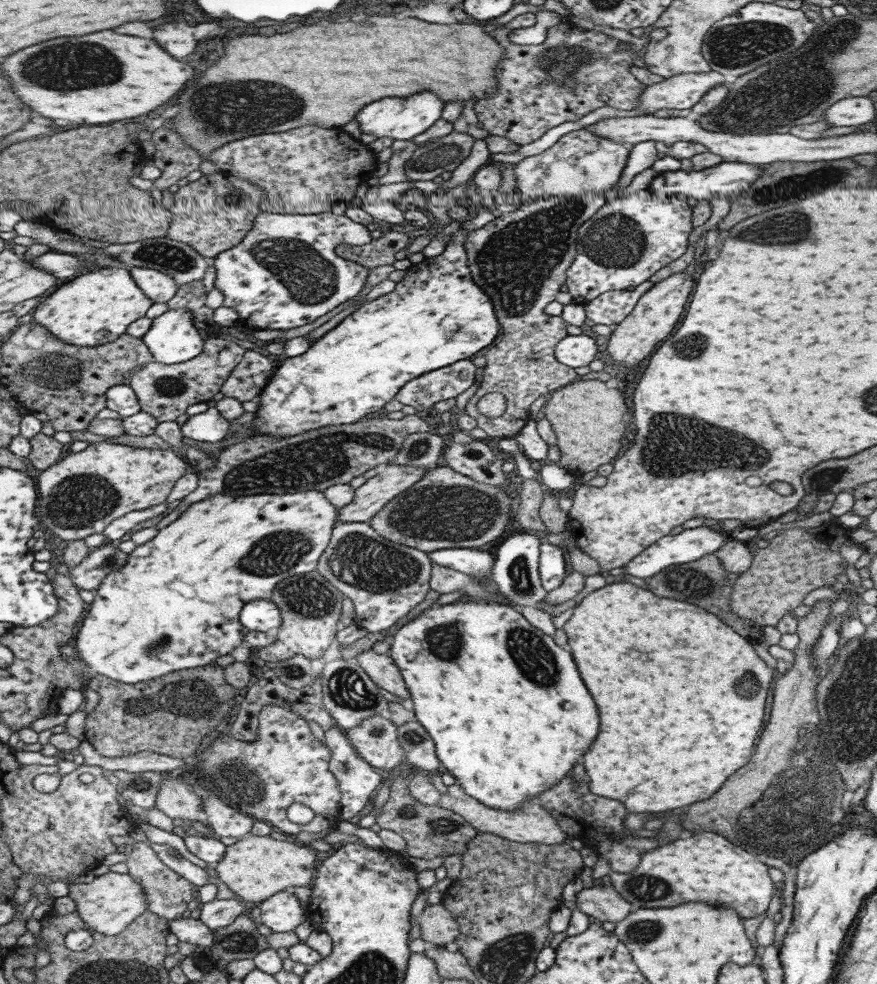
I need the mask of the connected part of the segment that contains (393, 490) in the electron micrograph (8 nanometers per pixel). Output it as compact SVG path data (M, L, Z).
M386 464L383 473L368 478L353 491L349 504L337 509L335 524L365 522L403 490L415 484L428 469Z

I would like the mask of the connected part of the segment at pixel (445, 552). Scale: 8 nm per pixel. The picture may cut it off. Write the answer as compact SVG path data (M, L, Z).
M442 548L427 553L431 564L479 579L491 577L493 554L475 548Z

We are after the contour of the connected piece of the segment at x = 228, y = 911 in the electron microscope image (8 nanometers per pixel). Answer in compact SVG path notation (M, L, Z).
M217 897L199 905L198 919L214 931L227 926L237 915L243 914L244 909L244 905L235 899Z

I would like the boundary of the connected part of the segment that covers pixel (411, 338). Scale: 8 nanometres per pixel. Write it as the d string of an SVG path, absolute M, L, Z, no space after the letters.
M458 229L443 251L431 258L423 258L411 264L395 283L391 292L383 294L359 310L343 318L335 328L325 332L311 348L299 356L282 359L274 365L271 377L263 386L259 407L254 412L251 436L289 438L321 426L353 424L367 414L376 413L394 399L405 382L423 374L444 368L473 356L475 352L489 347L498 336L499 326L493 314L493 306L485 292L471 280L463 242L468 230Z

